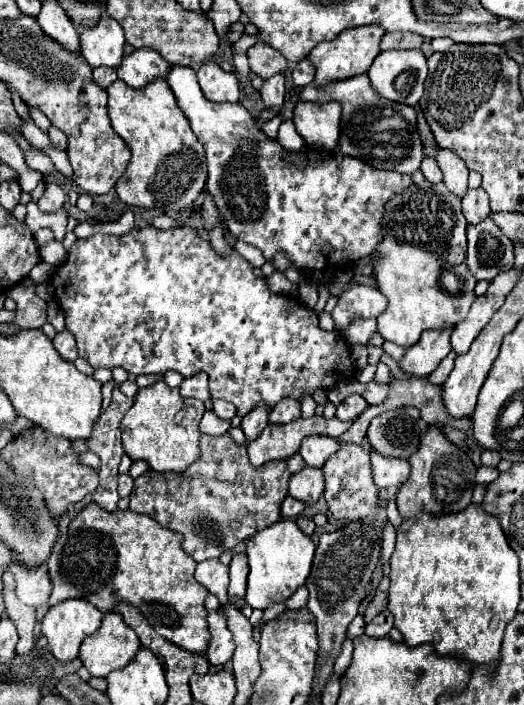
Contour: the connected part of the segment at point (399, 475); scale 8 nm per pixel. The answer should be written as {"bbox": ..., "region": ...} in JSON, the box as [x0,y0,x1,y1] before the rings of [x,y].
{"bbox":[370,451,410,487],"region":[[[372,451],[370,455],[374,481],[378,483],[378,487],[398,487],[410,477],[410,463],[406,459],[388,459],[376,455],[376,451]]]}

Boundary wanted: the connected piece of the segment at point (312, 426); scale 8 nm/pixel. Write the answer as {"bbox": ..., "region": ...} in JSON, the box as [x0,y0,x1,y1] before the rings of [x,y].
{"bbox":[248,417,352,467],"region":[[[310,417],[310,419],[296,419],[284,427],[268,425],[260,439],[248,443],[248,457],[254,467],[260,467],[268,461],[286,459],[298,453],[300,443],[304,437],[310,435],[328,435],[340,437],[352,423],[344,423],[340,419],[326,419],[326,417]]]}

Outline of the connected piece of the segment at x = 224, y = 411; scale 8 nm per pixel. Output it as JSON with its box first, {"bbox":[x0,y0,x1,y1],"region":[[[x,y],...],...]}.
{"bbox":[212,399,236,421],"region":[[[219,399],[213,400],[212,411],[214,411],[218,417],[228,419],[228,421],[230,421],[230,419],[236,415],[236,408],[232,403]]]}

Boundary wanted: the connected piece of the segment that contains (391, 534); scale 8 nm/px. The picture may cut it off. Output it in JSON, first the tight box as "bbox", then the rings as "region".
{"bbox":[382,523,396,563],"region":[[[386,523],[386,527],[384,527],[384,551],[382,551],[384,563],[390,561],[390,555],[394,551],[394,543],[396,543],[396,529],[390,523]]]}

